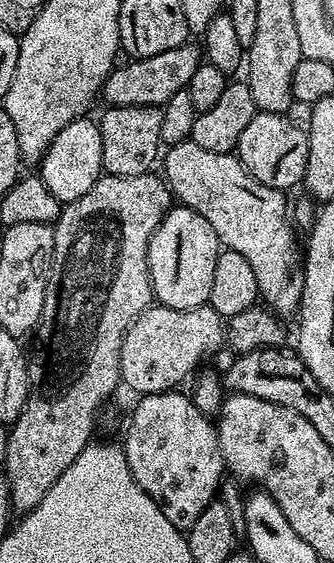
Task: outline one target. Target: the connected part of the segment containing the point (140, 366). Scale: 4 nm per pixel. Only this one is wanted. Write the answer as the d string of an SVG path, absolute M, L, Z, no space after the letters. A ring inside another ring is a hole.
M210 303L189 310L152 306L127 328L121 342L119 375L122 383L128 384L135 394L148 396L158 392L170 392L178 389L179 383L191 371L190 376L199 368L197 366L202 362L203 355L213 355L219 347L222 349L224 344L224 317L219 316Z

